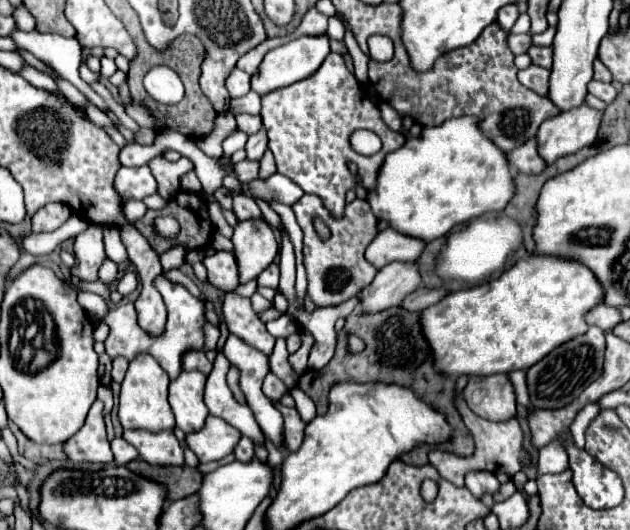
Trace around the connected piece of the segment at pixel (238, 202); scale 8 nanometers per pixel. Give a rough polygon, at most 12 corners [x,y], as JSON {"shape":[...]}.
{"shape":[[233,196],[233,212],[239,220],[261,216],[255,200]]}

